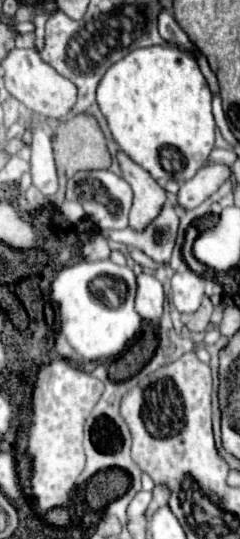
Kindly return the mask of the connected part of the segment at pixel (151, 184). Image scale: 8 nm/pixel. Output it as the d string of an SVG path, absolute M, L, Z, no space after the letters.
M117 152L115 160L119 162L121 176L133 188L133 208L129 214L129 226L143 230L161 210L167 200L163 186L141 166L137 166L125 152Z

